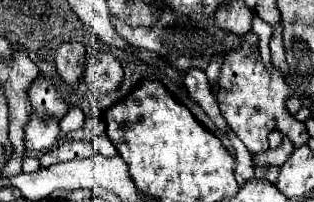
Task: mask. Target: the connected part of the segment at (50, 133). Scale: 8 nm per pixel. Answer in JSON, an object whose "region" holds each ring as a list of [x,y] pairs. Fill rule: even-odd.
{"region":[[[31,114],[29,124],[25,126],[25,148],[27,150],[47,150],[59,140],[59,122],[57,120],[39,120]]]}

